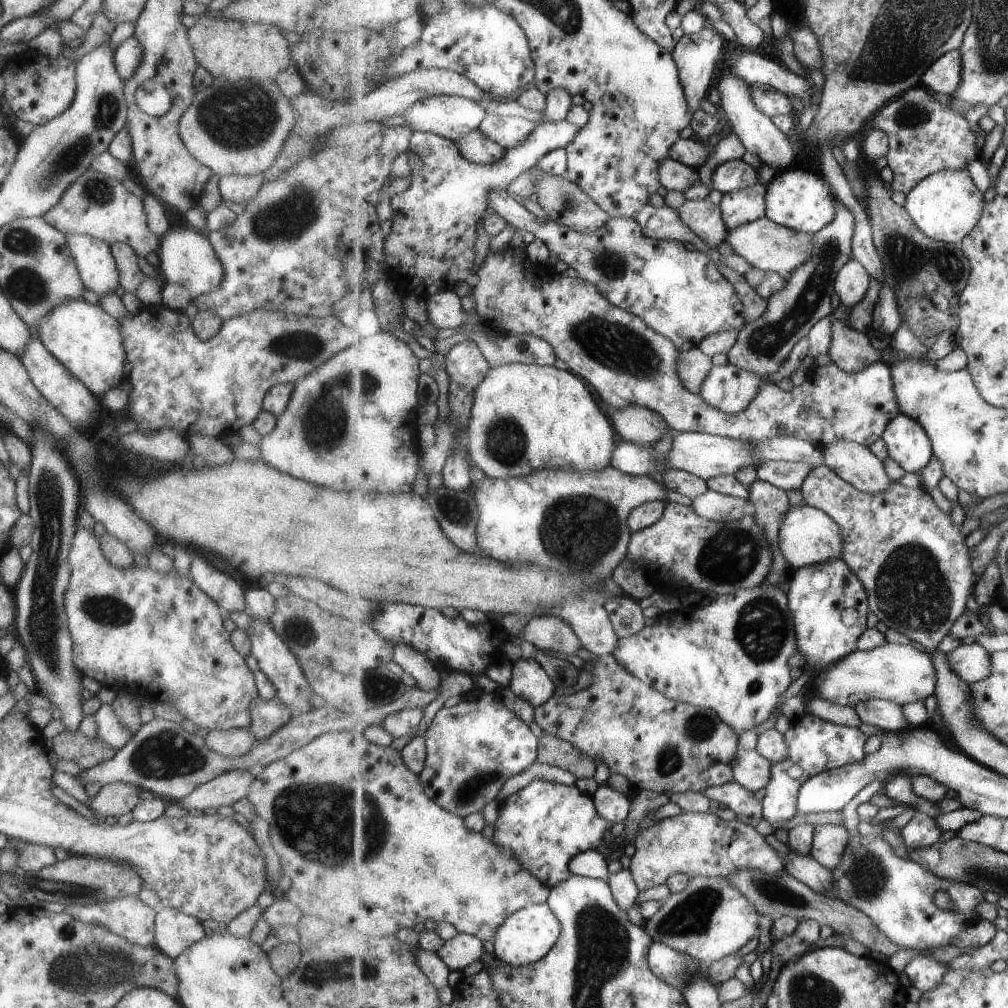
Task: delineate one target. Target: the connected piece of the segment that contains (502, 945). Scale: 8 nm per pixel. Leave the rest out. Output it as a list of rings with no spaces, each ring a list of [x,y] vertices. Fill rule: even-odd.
[[[536,903],[514,913],[498,931],[495,941],[496,958],[512,966],[526,966],[546,958],[561,941],[563,922],[550,903]]]

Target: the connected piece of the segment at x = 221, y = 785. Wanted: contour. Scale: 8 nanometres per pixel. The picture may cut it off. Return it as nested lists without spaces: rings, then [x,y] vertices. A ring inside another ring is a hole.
[[[236,769],[217,776],[210,782],[198,785],[188,796],[181,798],[179,804],[186,810],[206,810],[208,807],[232,806],[247,796],[251,784],[257,780],[261,769]]]

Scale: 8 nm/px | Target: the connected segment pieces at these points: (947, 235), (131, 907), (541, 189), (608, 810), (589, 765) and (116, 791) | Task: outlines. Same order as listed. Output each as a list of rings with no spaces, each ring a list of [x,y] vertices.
[[[968,169],[941,170],[926,177],[907,198],[905,207],[927,235],[939,241],[961,245],[981,224],[986,194],[978,188]]]
[[[118,895],[113,901],[101,902],[93,905],[68,905],[66,913],[82,922],[93,925],[104,925],[119,937],[124,937],[127,941],[147,947],[155,940],[155,916],[157,911],[146,906],[139,897],[134,895]]]
[[[542,170],[543,177],[536,185],[536,200],[546,209],[552,220],[568,228],[591,235],[613,217],[604,210],[598,201],[590,196],[577,182],[570,180],[568,175],[555,175]]]
[[[603,783],[594,795],[599,811],[610,822],[622,822],[630,816],[632,798],[629,794],[616,790],[609,783]]]
[[[540,732],[538,759],[552,767],[571,770],[578,778],[594,778],[598,772],[598,762],[581,748],[561,738]]]
[[[112,784],[101,787],[97,795],[91,797],[91,810],[98,812],[99,818],[107,816],[120,817],[132,812],[140,800],[140,788],[136,785]]]

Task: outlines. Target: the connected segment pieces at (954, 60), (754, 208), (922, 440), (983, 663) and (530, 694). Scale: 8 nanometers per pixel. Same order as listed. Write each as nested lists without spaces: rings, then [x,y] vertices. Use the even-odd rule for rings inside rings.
[[[954,49],[939,58],[938,62],[925,72],[922,84],[930,92],[954,96],[963,85],[964,67],[963,50]]]
[[[757,185],[725,194],[721,202],[729,230],[738,229],[767,216],[769,185]]]
[[[900,413],[885,432],[891,458],[908,473],[922,472],[935,457],[933,438],[926,427],[907,414]]]
[[[982,643],[962,645],[948,656],[953,669],[970,684],[984,681],[992,676],[993,652],[990,652]]]
[[[520,659],[515,663],[511,690],[529,701],[536,709],[553,700],[558,694],[552,676],[535,659]]]

